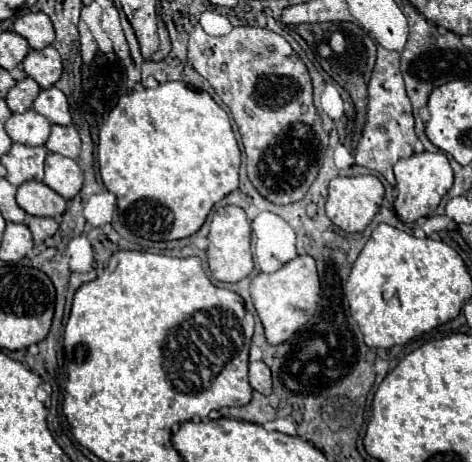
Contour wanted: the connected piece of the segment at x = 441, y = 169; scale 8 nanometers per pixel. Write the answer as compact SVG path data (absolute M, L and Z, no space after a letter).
M422 152L410 158L402 158L394 164L394 174L396 174L396 190L398 190L394 208L400 220L406 224L414 224L424 216L430 216L454 184L454 172L444 152Z

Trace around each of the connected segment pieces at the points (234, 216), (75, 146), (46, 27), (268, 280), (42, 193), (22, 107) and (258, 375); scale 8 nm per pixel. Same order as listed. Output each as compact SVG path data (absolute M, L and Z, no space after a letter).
M220 206L214 216L212 216L212 226L210 226L210 246L208 246L208 266L212 276L218 282L240 282L246 278L252 268L252 250L250 250L250 222L244 214L242 208L238 206Z
M52 126L50 138L46 142L46 150L68 156L68 158L78 158L80 154L80 136L74 126Z
M30 12L14 22L14 30L24 36L34 50L42 50L54 42L54 26L44 12Z
M298 256L272 274L254 276L254 280L250 284L250 292L252 292L252 302L254 302L254 308L258 312L258 318L264 324L266 340L270 344L286 342L316 312L316 306L320 300L320 280L316 274L314 258Z
M24 182L18 188L18 206L28 216L62 216L66 210L66 200L48 188L44 182Z
M24 78L24 80L16 82L16 86L8 92L8 96L6 96L8 108L12 112L26 112L32 108L32 102L36 100L38 94L40 94L38 82L32 78Z
M250 362L250 386L260 394L272 394L272 376L264 362Z

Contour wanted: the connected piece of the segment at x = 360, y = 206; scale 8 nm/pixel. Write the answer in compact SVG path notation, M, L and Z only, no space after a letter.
M372 174L336 176L336 178L332 178L330 188L328 188L326 214L338 228L342 228L346 232L362 232L376 216L382 200L384 200L384 186L376 176L372 176Z

